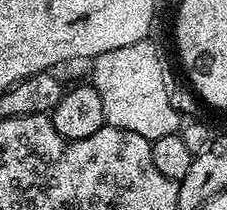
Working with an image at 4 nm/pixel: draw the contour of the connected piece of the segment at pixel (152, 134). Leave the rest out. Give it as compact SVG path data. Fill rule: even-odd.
M147 37L121 49L108 49L108 53L100 53L92 60L92 85L100 93L107 124L128 133L140 133L140 137L151 141L173 135L180 127L180 116L169 101L172 87L166 84L162 55L152 40Z

